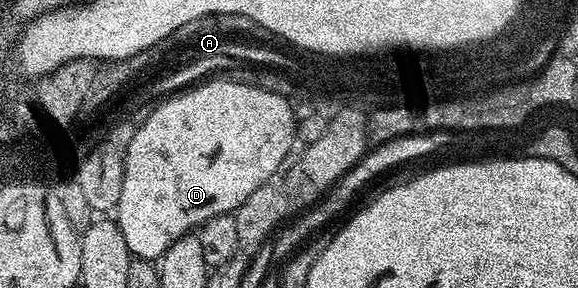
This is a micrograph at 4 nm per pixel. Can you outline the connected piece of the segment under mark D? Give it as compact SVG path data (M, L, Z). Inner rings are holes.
M214 80L191 85L159 101L152 116L144 120L137 130L129 135L130 143L124 146L123 187L120 190L120 198L116 207L116 221L120 232L124 232L124 240L134 258L157 260L172 243L183 238L185 234L197 231L199 226L203 226L205 222L212 220L218 214L229 214L236 211L256 188L260 188L261 185L269 183L274 178L273 174L281 168L282 161L290 154L290 145L296 142L296 115L294 116L294 110L289 106L291 103L285 97L277 95L276 92L270 92L259 84L249 86L246 82L212 81Z

